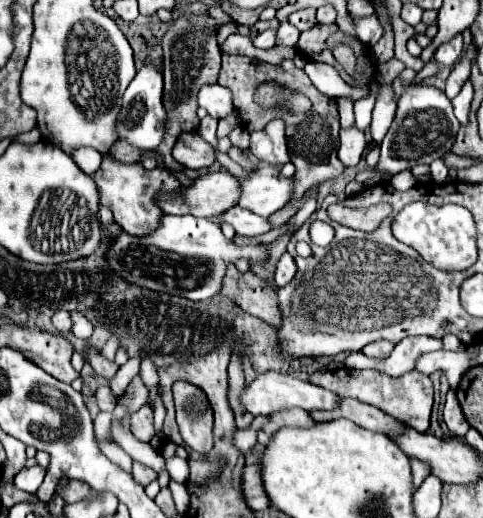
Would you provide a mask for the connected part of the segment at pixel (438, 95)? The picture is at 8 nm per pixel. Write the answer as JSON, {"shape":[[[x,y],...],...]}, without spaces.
{"shape":[[[409,86],[397,102],[397,116],[381,142],[381,158],[379,164],[369,172],[359,172],[355,180],[367,182],[371,178],[383,180],[385,174],[397,174],[401,170],[409,170],[415,164],[431,164],[437,158],[443,158],[457,136],[459,122],[453,116],[451,100],[433,86]]]}

